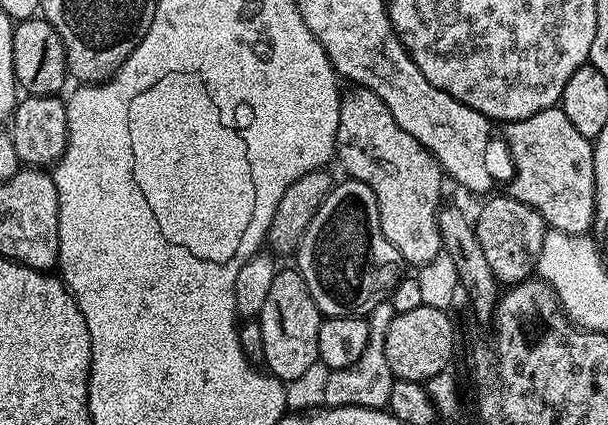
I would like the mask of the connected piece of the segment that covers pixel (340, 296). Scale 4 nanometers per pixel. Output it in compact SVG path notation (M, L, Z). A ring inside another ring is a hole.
M353 179L345 180L339 180L335 184L324 203L320 203L316 215L312 215L312 223L308 223L302 242L296 250L296 268L304 279L316 307L323 315L369 318L371 311L391 296L404 277L404 262L396 247L388 243L380 227L380 207L376 203L376 195L372 195L372 187Z

